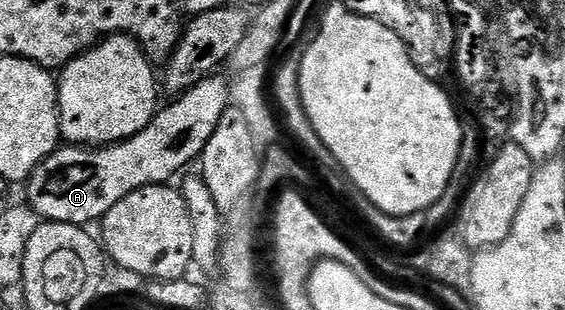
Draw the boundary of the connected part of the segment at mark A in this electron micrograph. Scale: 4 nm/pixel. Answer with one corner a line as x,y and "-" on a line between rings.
211,75
177,96
168,107
163,106
150,125
132,139
101,148
57,148
29,177
27,206
41,220
53,223
84,227
101,220
130,192
167,184
190,161
195,162
230,104
229,82
222,75

